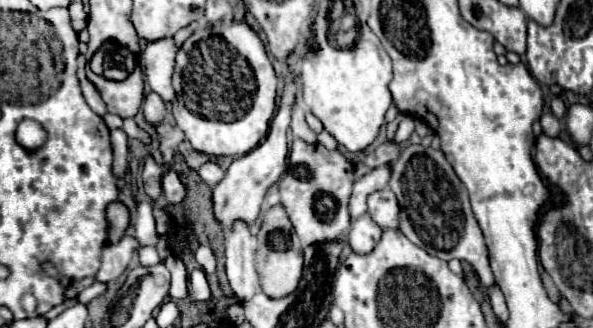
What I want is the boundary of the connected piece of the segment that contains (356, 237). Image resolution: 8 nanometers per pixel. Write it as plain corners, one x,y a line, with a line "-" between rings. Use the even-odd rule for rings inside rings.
364,213
360,219
356,219
352,223
350,235
348,235
348,243
350,243
354,253
366,255
376,247
380,235
382,235
382,229
370,219
368,213

